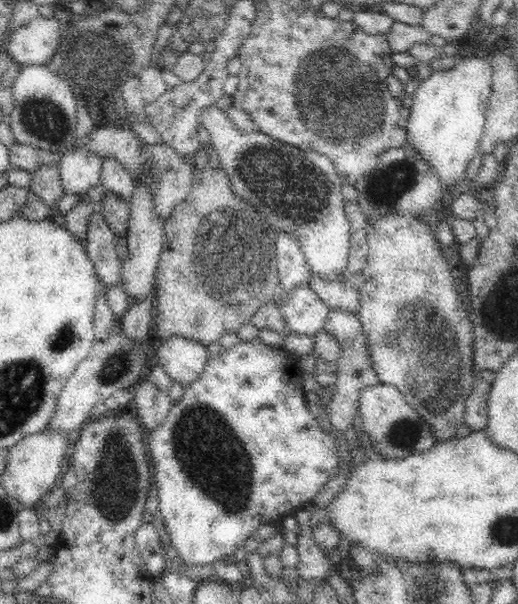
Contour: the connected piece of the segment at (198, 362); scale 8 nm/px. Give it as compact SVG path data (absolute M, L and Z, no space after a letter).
M180 336L160 341L156 352L156 364L184 387L206 372L209 358L208 347Z

